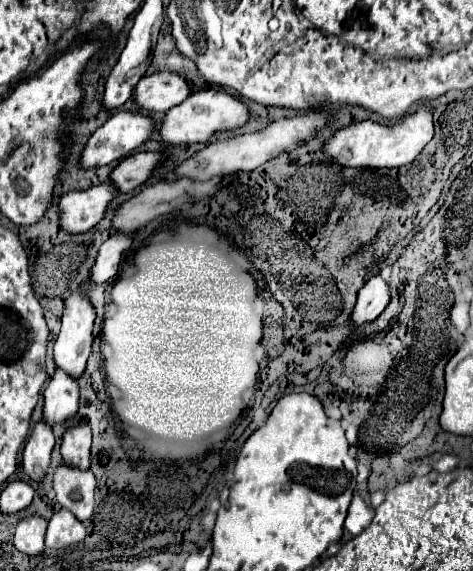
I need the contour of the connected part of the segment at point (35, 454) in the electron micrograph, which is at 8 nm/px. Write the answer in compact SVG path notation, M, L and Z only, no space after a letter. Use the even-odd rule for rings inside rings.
M44 420L36 422L26 446L24 446L24 472L32 478L32 480L40 480L50 464L50 452L54 448L54 434L52 434L52 426L46 424Z

